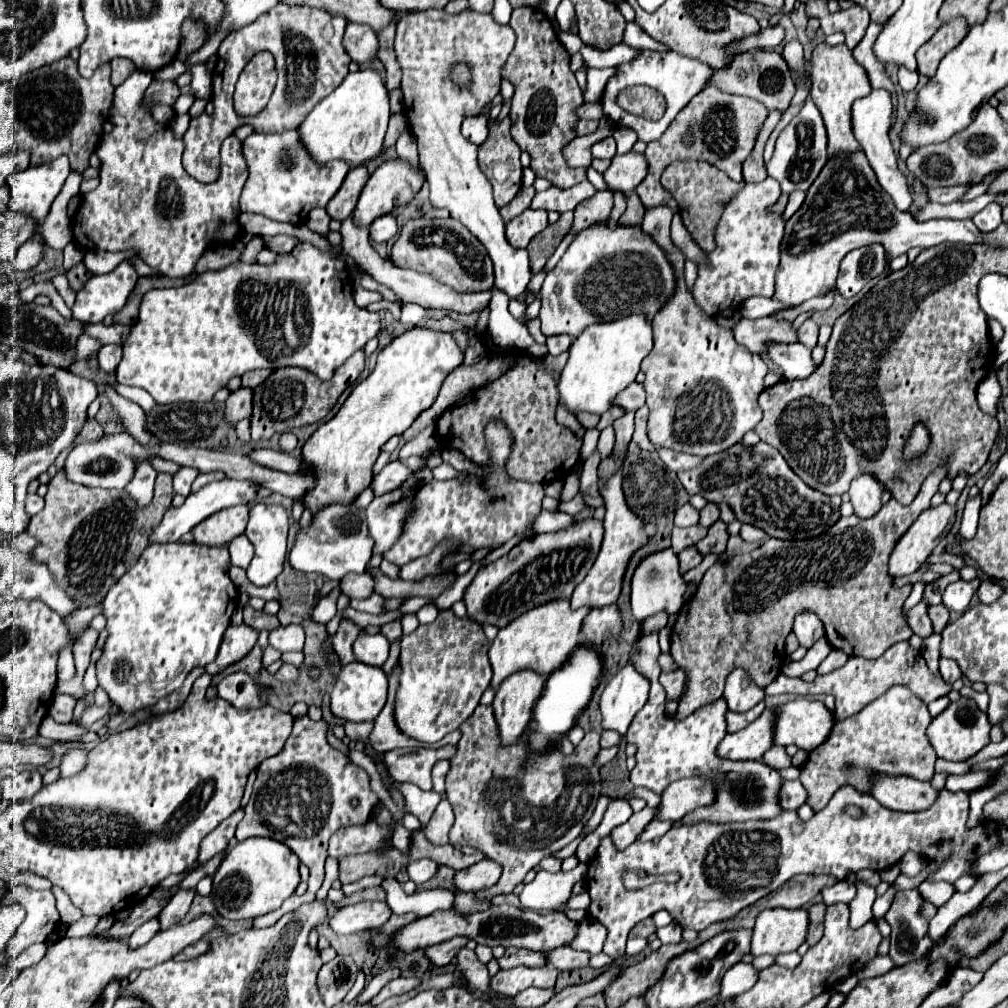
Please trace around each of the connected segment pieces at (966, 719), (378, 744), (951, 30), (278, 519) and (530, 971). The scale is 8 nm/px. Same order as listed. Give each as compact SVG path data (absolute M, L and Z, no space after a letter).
M961 696L959 700L951 702L939 716L935 716L931 720L931 724L927 728L927 736L939 758L961 762L973 754L977 754L983 746L989 744L989 730L991 730L991 724L987 720L987 714L979 710L979 706L973 698Z
M397 662L391 676L389 676L387 704L381 710L381 714L375 718L375 728L369 736L371 746L377 748L377 752L381 752L381 754L387 750L395 750L395 748L425 748L427 746L425 742L413 740L407 734L399 732L399 726L395 722L393 708L395 708L395 694L397 694L397 686L399 686L399 676L401 676L401 670L399 670L399 662Z
M951 20L949 24L943 24L933 36L931 40L927 40L919 50L917 50L917 70L921 74L933 76L935 68L939 66L941 58L953 50L963 36L967 34L967 24L965 20Z
M251 502L249 504L249 522L247 522L247 538L255 546L255 556L247 568L247 578L255 586L267 586L275 582L275 578L283 572L285 560L287 560L287 512L281 506L267 506L263 502Z
M517 966L509 970L499 970L495 976L491 976L491 988L505 996L515 996L531 986L553 988L557 974L559 974L557 968L553 966L543 966L543 968Z

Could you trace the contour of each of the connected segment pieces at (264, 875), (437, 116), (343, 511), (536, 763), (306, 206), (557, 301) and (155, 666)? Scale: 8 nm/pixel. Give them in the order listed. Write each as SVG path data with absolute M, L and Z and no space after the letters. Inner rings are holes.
M247 838L239 842L213 874L211 898L217 912L225 918L241 920L257 918L261 914L277 910L301 882L299 864L301 860L297 854L287 844L273 838Z
M471 8L443 18L439 18L439 10L413 12L401 16L397 22L395 54L403 70L403 106L409 130L415 134L419 144L419 162L431 186L429 200L433 208L447 208L455 220L479 238L493 260L495 286L507 292L509 298L517 298L525 292L531 280L529 256L527 250L509 244L505 224L493 200L491 182L477 164L479 146L463 138L461 122L465 116L479 114L481 108L499 94L499 68L509 58L513 46L515 32L511 26L495 24L491 14L481 14ZM455 62L469 62L473 68L473 84L467 90L461 90L449 78L449 68Z
M333 504L331 508L319 510L307 530L299 530L295 546L289 552L289 564L295 570L319 572L329 580L341 580L349 572L363 572L371 559L371 550L373 544L367 536L365 512L357 510L355 504Z
M479 704L475 712L459 726L461 740L457 744L457 754L451 758L451 770L447 774L447 800L455 812L455 824L449 832L449 842L461 846L475 846L495 862L503 866L501 882L495 888L479 892L477 898L493 898L495 894L513 892L513 888L523 882L525 874L539 864L541 858L551 856L561 850L569 842L573 842L581 828L593 814L595 802L601 796L601 780L599 768L593 764L593 758L599 752L599 740L603 728L593 728L585 734L581 744L575 748L571 756L561 754L561 750L553 748L545 754L535 754L527 746L525 734L521 740L511 744L511 748L503 748L499 744L497 724L491 706Z
M295 130L283 134L253 132L243 142L243 156L249 166L249 176L239 200L241 212L263 214L271 220L291 222L295 226L305 224L307 214L313 208L325 208L349 172L347 164L341 160L325 164L323 168L319 168L319 164L311 164L311 160L307 160L307 152L303 152L303 148L299 148L299 140L295 140Z
M595 222L573 238L573 242L569 244L559 264L547 274L539 292L539 298L543 302L541 312L539 312L541 330L545 336L569 334L577 338L587 326L595 322L611 322L611 320L619 320L631 314L643 314L647 320L653 320L653 316L675 294L675 286L677 286L675 268L667 260L667 252L649 234L645 234L641 226L613 226L611 228L607 222Z
M195 542L155 544L111 586L103 600L109 636L97 660L97 680L119 710L135 712L155 704L177 690L191 668L207 666L217 658L223 634L231 624L231 614L239 604L239 592L229 578L229 566L231 554L225 546L209 548Z

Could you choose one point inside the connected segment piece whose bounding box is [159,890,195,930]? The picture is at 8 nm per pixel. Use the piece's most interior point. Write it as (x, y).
(173, 913)

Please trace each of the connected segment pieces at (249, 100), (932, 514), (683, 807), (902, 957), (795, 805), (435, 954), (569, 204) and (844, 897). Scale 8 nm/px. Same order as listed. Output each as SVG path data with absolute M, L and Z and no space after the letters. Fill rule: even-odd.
M257 52L243 68L235 88L235 112L239 116L251 116L267 106L267 100L275 88L277 72L275 60L269 52Z
M949 504L921 512L911 528L895 542L895 548L889 556L889 574L895 578L917 572L937 546L951 516L955 516L955 508Z
M677 780L671 782L661 792L661 802L655 808L657 820L681 820L687 812L695 810L697 806L711 804L713 788L705 780Z
M917 888L895 892L893 904L885 914L891 924L889 956L895 966L929 958L933 942L927 936L927 920L919 914L921 894Z
M799 780L783 782L783 792L779 796L781 796L783 810L799 810L799 806L807 802L807 790Z
M457 936L457 938L451 938L447 942L441 942L441 944L435 944L435 946L429 946L425 948L425 954L429 956L429 960L435 964L435 966L445 966L453 960L453 956L469 942L469 938L465 936Z
M589 180L575 184L573 188L557 188L557 186L549 186L543 192L537 192L531 208L543 208L543 210L557 210L557 212L567 212L573 210L575 204L579 204L581 200L587 200L595 194L595 188L591 186Z
M843 880L831 888L823 888L823 900L825 900L825 904L837 904L837 902L849 904L853 900L855 892L857 892L855 884L849 884L847 880Z

